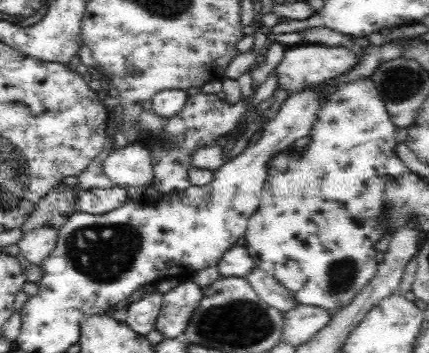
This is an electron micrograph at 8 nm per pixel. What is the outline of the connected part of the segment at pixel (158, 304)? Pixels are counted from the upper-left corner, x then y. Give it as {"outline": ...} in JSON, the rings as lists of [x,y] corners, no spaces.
{"outline":[[[155,292],[141,298],[127,307],[126,323],[137,334],[147,336],[151,330],[155,330],[157,318],[162,307],[163,295]]]}

